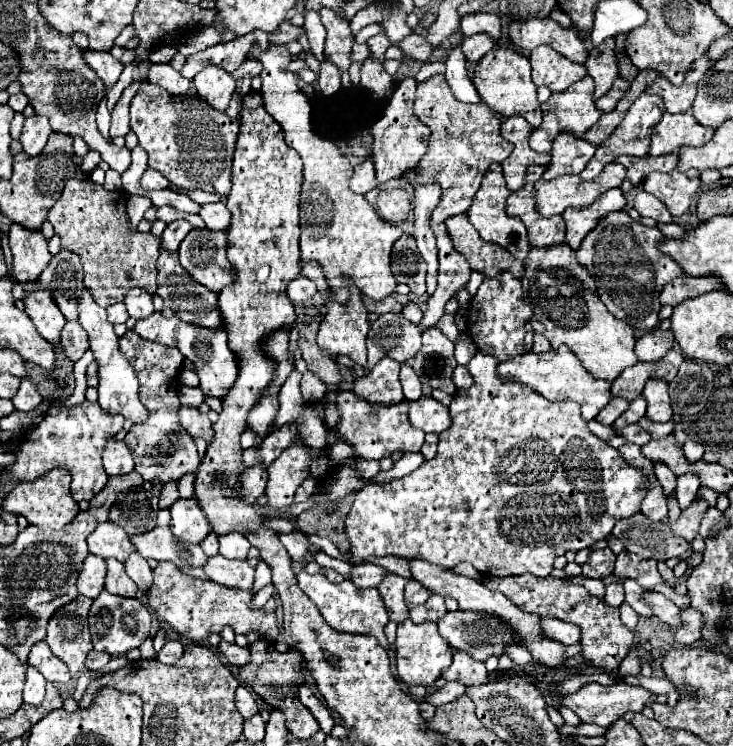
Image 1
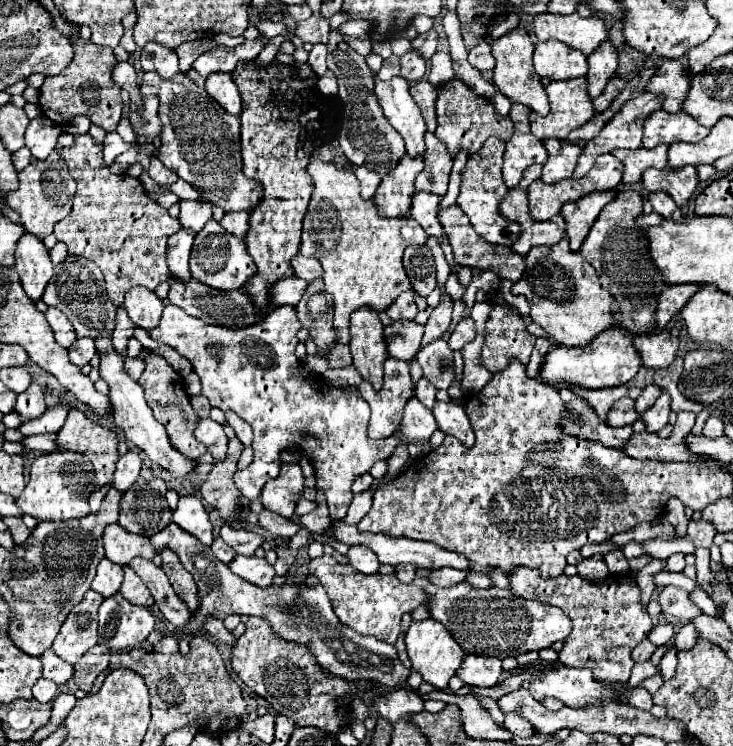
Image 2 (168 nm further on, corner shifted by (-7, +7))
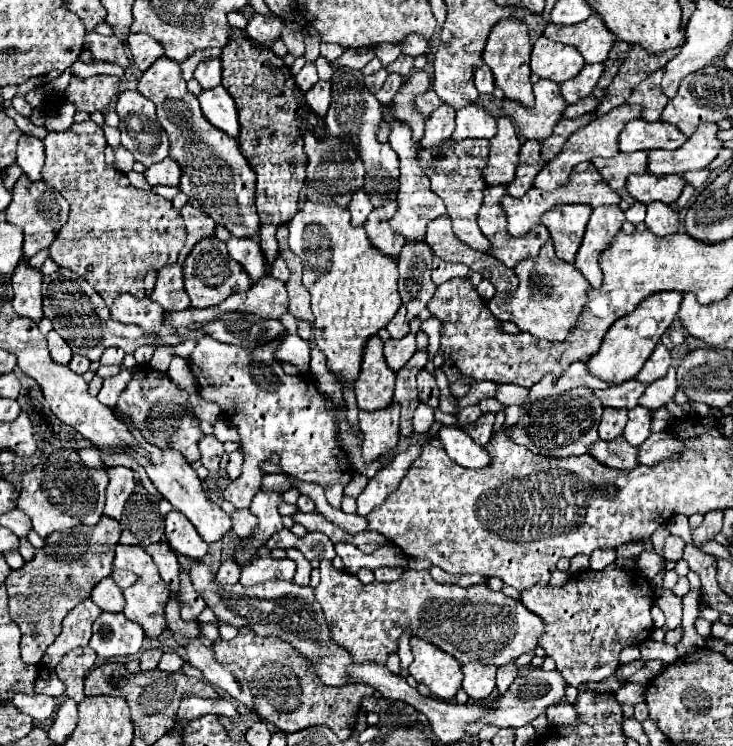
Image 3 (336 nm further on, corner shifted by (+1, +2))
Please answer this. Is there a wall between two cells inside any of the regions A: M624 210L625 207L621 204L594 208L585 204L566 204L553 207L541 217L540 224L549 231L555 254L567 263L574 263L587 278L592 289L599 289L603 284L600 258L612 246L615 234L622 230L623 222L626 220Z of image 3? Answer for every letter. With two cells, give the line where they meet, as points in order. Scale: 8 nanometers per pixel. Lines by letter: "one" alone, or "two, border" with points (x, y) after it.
A: two, border (593, 208), (585, 225), (581, 242), (574, 254), (574, 262)

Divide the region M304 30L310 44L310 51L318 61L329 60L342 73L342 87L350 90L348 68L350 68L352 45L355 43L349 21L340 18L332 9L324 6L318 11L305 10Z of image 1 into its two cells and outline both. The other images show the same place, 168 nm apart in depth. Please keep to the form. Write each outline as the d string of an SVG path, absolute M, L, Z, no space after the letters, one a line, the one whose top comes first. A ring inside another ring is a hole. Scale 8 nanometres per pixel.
M326 6L320 8L318 13L327 33L324 56L341 71L343 89L350 90L353 85L350 82L348 68L353 63L350 54L355 39L351 33L349 21L346 18L340 18L336 12Z
M305 10L304 14L304 30L306 31L306 37L310 44L310 51L318 59L318 61L325 60L324 46L326 38L326 30L324 24L322 24L321 17L319 17L318 11Z

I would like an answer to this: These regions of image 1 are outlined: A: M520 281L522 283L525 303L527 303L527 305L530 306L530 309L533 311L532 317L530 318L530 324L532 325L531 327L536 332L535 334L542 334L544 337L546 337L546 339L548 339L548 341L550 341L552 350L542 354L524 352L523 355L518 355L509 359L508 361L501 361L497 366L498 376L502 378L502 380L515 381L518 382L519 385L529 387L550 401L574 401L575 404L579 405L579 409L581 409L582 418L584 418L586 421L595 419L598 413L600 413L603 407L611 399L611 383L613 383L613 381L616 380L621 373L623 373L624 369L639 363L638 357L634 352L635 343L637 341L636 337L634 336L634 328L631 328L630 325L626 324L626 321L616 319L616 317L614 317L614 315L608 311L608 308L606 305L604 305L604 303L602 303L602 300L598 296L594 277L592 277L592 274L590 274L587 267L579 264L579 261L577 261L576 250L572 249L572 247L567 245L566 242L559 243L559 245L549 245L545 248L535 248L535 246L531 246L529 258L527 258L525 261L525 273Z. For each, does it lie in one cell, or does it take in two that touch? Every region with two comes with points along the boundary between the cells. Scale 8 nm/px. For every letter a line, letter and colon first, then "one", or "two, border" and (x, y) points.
A: two, border (552, 348), (565, 345), (589, 372), (597, 378), (605, 379), (610, 383)

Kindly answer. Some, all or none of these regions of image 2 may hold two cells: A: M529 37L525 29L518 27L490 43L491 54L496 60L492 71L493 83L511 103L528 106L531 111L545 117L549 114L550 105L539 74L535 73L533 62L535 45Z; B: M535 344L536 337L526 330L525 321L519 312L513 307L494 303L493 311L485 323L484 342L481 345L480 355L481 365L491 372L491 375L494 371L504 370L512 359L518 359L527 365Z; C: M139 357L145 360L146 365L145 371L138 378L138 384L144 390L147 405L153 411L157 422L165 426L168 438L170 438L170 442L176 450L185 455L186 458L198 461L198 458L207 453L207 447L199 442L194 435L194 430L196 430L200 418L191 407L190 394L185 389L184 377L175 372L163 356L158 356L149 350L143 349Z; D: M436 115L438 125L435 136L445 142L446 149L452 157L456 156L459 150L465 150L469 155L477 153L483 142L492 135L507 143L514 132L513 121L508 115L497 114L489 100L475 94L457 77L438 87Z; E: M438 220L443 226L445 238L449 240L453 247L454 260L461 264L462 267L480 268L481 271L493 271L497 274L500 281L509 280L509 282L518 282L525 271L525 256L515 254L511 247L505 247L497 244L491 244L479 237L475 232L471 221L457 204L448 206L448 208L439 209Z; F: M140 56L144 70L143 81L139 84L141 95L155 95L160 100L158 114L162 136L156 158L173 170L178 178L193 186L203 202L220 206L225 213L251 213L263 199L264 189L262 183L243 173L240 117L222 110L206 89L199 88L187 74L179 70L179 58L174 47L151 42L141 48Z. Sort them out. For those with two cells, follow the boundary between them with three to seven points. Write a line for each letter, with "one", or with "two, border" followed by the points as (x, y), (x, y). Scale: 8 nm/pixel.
A: one
B: one
C: one
D: one
E: one
F: two, border (180, 71), (168, 78), (153, 70), (144, 72)

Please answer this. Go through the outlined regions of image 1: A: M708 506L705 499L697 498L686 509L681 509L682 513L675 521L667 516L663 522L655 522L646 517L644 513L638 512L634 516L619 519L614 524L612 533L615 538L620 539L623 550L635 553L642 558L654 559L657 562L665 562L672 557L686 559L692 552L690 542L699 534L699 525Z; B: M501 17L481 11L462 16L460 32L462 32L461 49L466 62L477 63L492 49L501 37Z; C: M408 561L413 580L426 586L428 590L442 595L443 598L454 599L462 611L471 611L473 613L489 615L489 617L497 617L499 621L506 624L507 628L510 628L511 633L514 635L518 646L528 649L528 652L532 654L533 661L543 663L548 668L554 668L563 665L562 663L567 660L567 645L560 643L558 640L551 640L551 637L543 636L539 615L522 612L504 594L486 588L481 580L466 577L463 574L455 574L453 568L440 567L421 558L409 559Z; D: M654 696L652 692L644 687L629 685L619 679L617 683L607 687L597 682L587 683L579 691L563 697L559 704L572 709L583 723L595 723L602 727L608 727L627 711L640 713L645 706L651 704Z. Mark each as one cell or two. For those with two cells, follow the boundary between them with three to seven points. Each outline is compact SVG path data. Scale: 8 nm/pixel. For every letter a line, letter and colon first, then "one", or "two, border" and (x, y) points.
A: two, border (662, 522), (675, 536), (680, 536), (689, 542)
B: two, border (464, 36), (475, 32), (485, 32), (494, 42)
C: one
D: one

